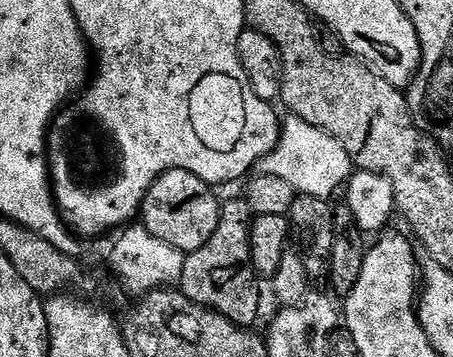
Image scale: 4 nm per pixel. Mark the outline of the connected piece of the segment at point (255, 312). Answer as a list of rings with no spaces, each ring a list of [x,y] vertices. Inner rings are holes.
[[[244,197],[232,199],[223,204],[218,221],[218,229],[214,229],[214,237],[202,245],[202,249],[187,252],[184,264],[182,265],[182,277],[178,284],[178,290],[190,301],[194,301],[208,307],[212,311],[222,313],[230,321],[237,323],[239,327],[255,328],[256,318],[260,315],[260,287],[258,276],[255,269],[252,268],[252,258],[250,257],[250,228],[254,214],[249,209]]]

